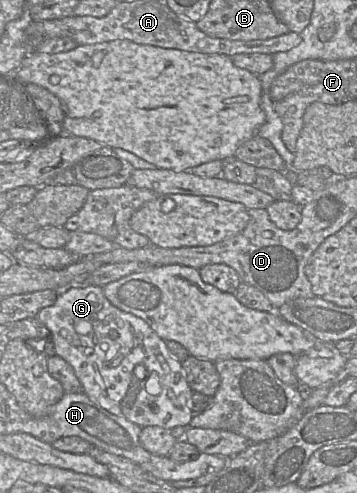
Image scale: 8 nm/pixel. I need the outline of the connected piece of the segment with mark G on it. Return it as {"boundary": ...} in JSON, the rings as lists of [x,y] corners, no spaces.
{"boundary":[[[87,286],[84,288],[71,287],[65,288],[58,292],[57,300],[54,305],[41,309],[37,315],[39,321],[46,326],[53,336],[55,354],[63,358],[69,363],[78,379],[80,380],[83,392],[94,402],[109,411],[110,413],[124,417],[130,422],[144,428],[149,426],[159,426],[168,430],[172,430],[176,426],[189,426],[192,417],[194,416],[190,401],[193,394],[187,380],[184,369],[181,363],[175,359],[167,348],[166,341],[160,338],[156,332],[144,321],[131,313],[124,312],[105,297],[101,286]]]}

